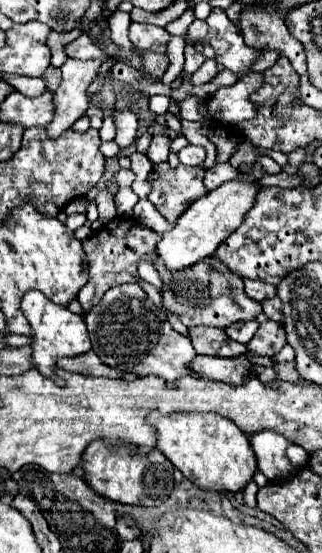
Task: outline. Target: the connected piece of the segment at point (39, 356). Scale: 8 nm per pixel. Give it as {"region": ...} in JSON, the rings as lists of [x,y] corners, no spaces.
{"region":[[[28,290],[24,294],[22,312],[34,330],[34,336],[32,336],[32,364],[34,364],[34,368],[42,376],[52,378],[58,384],[64,384],[62,378],[58,378],[52,368],[56,364],[56,358],[60,358],[60,356],[78,356],[78,354],[84,354],[90,350],[90,338],[88,338],[84,316],[72,314],[68,308],[54,304],[50,298],[40,294],[38,290]]]}

